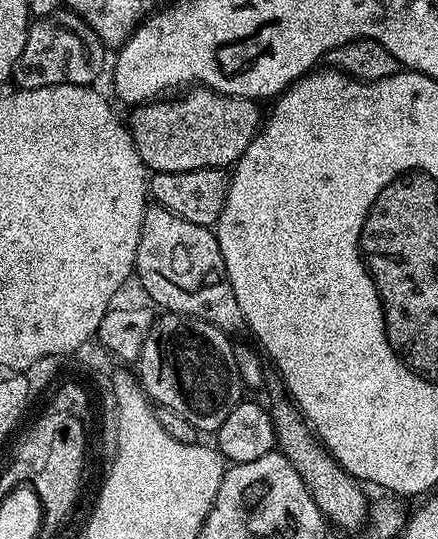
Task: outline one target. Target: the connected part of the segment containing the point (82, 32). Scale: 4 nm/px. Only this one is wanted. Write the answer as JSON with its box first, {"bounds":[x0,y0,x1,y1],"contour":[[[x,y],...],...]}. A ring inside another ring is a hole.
{"bounds":[11,10,105,89],"contour":[[[57,10],[33,19],[28,25],[26,46],[19,55],[11,79],[17,89],[41,89],[60,84],[93,85],[104,64],[105,47],[77,12]]]}

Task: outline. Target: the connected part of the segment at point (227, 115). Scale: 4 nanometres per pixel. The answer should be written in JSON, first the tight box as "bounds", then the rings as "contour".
{"bounds":[130,86,262,172],"contour":[[[192,86],[175,98],[161,98],[151,104],[131,109],[130,131],[132,141],[142,158],[144,167],[152,172],[181,172],[199,168],[231,169],[242,158],[246,146],[256,137],[262,127],[261,105],[246,96],[227,96],[212,88]]]}

